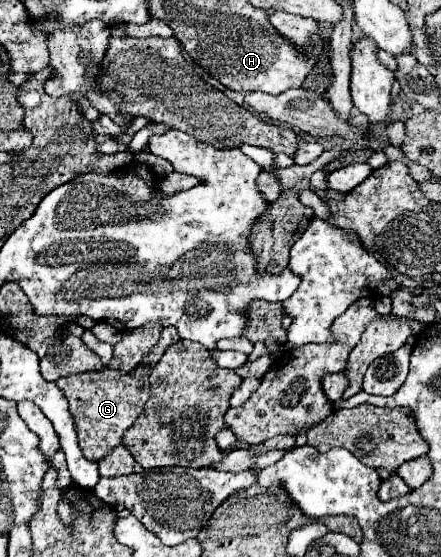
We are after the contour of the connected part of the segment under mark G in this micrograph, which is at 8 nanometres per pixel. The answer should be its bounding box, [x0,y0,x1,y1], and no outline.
[55,326,181,462]

